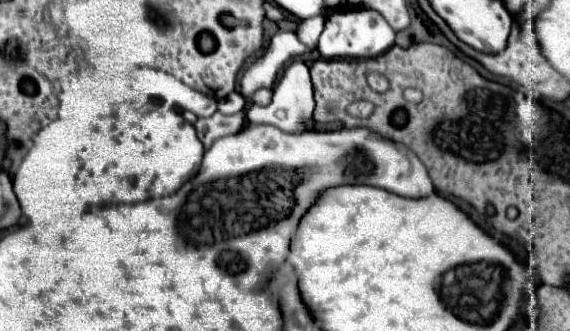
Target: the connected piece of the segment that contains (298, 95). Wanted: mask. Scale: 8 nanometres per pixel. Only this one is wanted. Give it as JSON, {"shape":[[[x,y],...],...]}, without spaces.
{"shape":[[[294,61],[286,67],[282,79],[274,87],[274,97],[268,106],[250,106],[246,112],[247,120],[253,124],[267,123],[282,129],[282,131],[306,131],[306,121],[312,117],[314,111],[314,97],[312,97],[312,83],[308,67],[302,61]]]}

